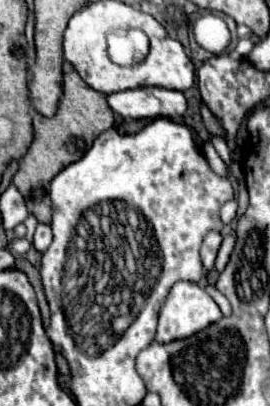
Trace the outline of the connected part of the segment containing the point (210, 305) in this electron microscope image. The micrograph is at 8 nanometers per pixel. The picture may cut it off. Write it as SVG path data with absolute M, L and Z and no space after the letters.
M176 282L160 310L160 320L158 320L158 334L156 340L160 344L172 342L172 340L184 340L194 336L196 332L202 332L204 328L208 328L210 324L218 322L222 318L220 308L216 306L216 302L206 294L204 288L200 288L194 282Z

